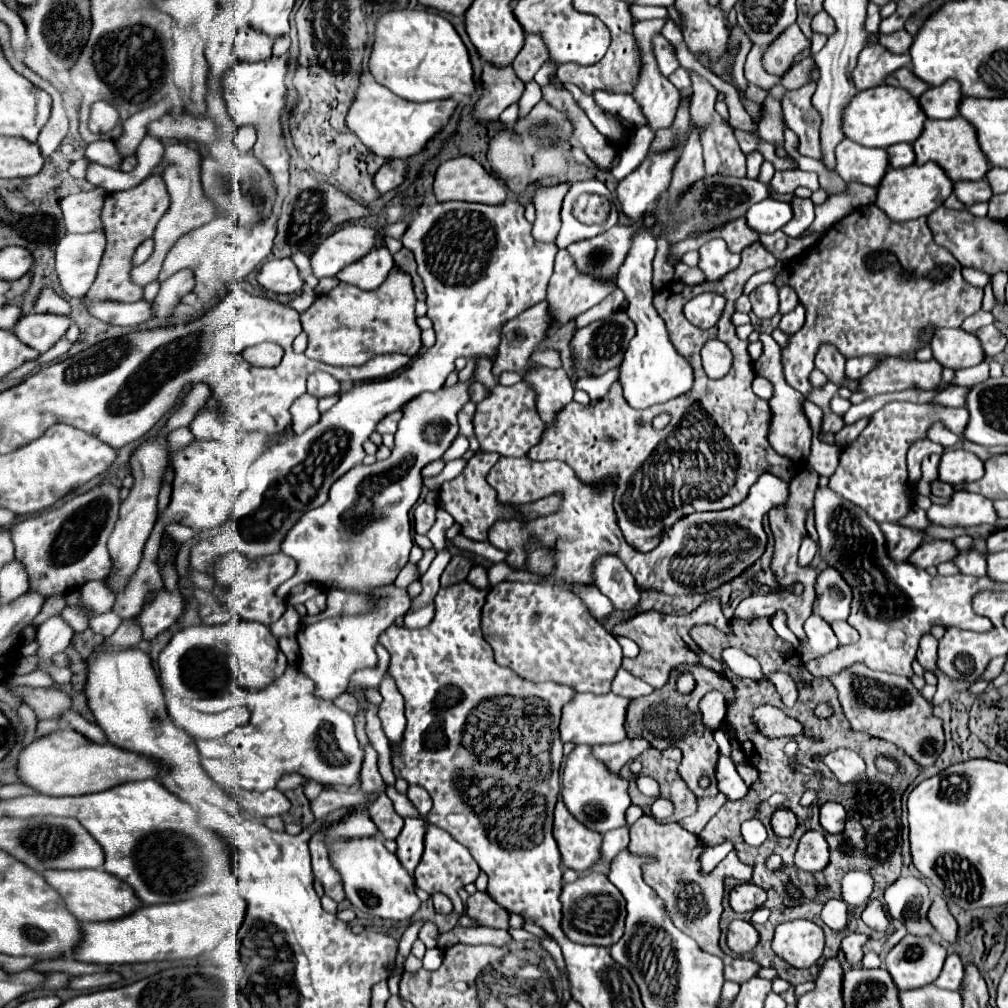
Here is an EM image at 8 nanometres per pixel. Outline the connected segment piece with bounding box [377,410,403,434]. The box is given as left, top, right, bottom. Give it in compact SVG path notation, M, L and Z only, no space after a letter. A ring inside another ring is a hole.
M397 410L397 412L391 412L389 416L385 416L385 420L381 420L379 424L377 424L377 432L379 434L385 434L385 432L391 432L391 434L395 434L395 430L397 430L397 422L401 420L401 410Z

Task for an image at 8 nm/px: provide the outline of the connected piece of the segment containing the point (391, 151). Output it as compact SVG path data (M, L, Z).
M361 80L355 92L353 104L345 116L347 128L357 134L357 138L377 156L383 158L409 158L423 150L425 142L443 126L447 124L453 108L457 106L455 100L433 100L433 102L409 102L399 98L389 88L377 84L375 80Z

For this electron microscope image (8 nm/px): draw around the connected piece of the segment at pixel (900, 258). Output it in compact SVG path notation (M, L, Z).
M875 204L855 208L851 214L821 232L819 244L785 266L775 276L773 284L777 288L791 286L797 292L799 302L805 306L807 320L803 328L789 338L787 346L781 348L785 380L801 394L807 394L811 388L807 376L815 368L815 354L823 344L837 344L845 358L865 354L897 356L901 352L911 352L917 346L915 332L919 328L927 324L933 324L935 328L959 328L961 320L981 308L983 298L981 288L975 288L963 280L961 264L953 258L953 254L935 244L927 224L927 216L907 222L893 222Z

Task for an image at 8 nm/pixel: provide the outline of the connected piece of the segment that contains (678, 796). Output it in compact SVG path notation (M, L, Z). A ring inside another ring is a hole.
M647 748L641 754L641 764L643 764L641 774L657 780L661 788L661 796L675 804L675 816L671 818L673 822L679 822L685 814L693 814L697 810L695 794L687 788L687 784L677 772L679 760L681 760L681 752L677 748L669 748L669 750Z

